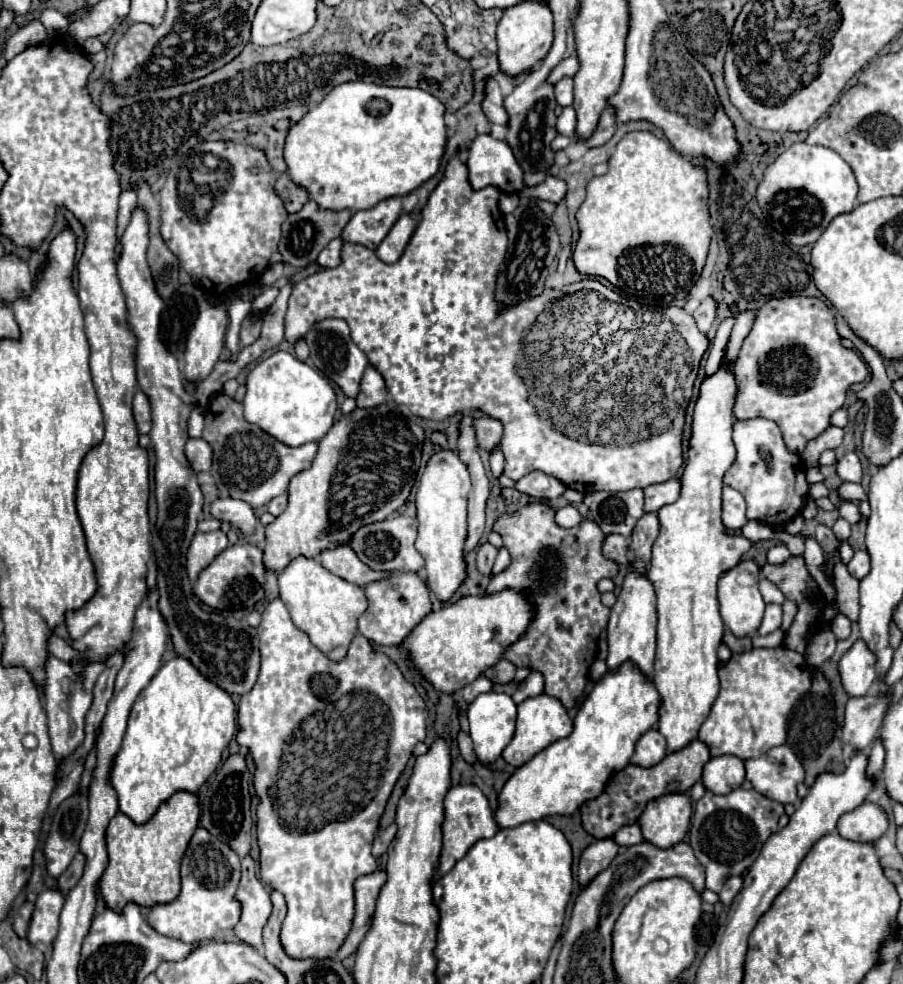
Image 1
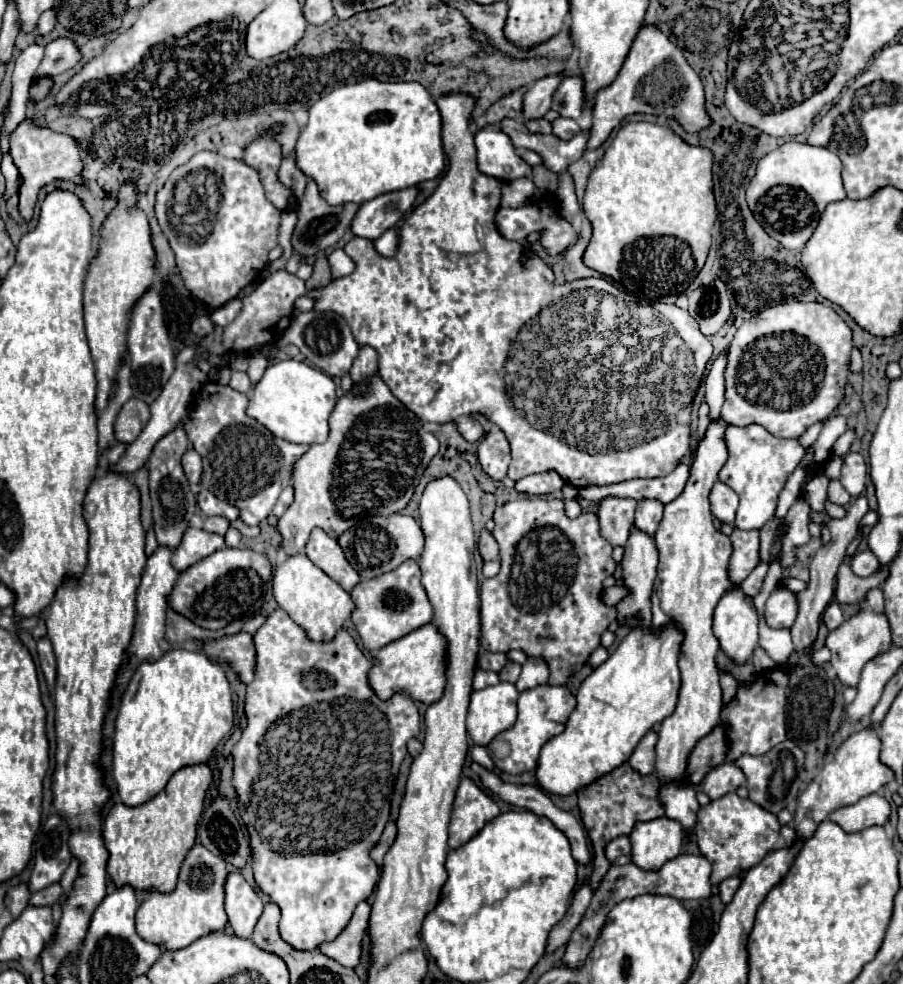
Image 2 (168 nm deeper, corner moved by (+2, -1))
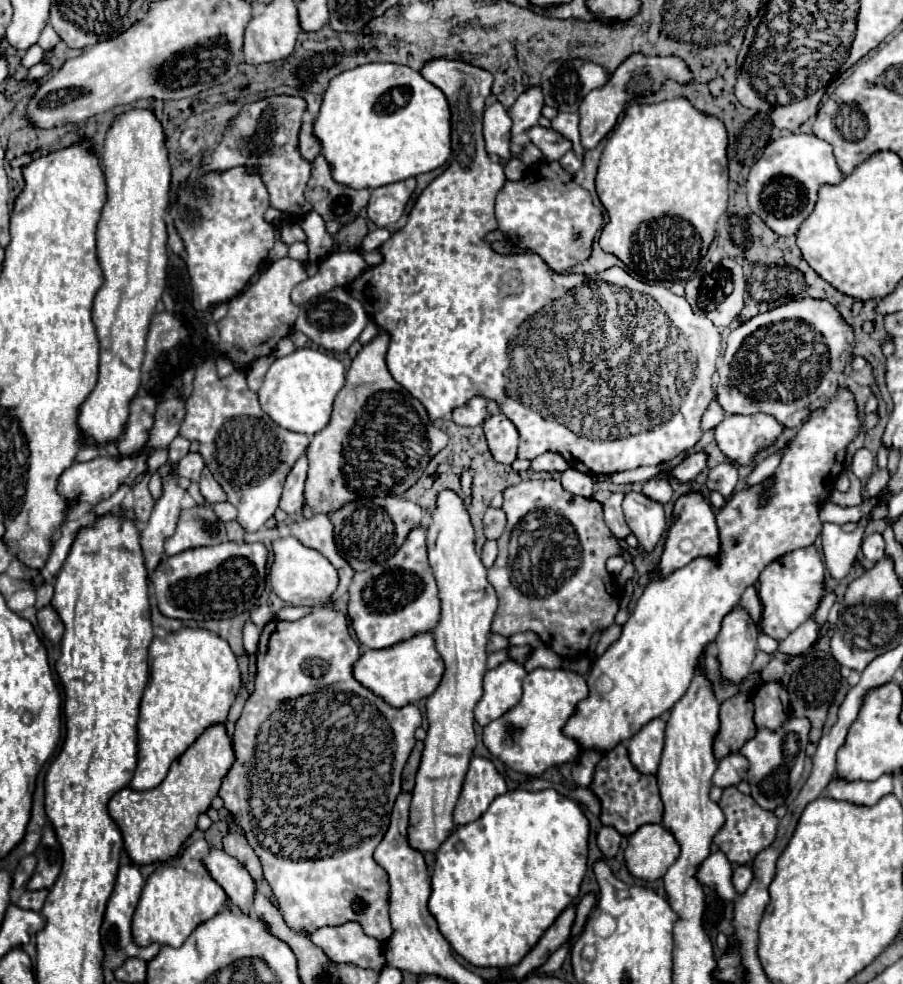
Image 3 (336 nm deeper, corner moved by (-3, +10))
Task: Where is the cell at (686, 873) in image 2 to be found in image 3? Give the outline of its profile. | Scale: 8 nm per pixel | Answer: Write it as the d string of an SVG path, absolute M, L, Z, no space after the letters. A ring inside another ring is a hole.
M722 851L712 853L700 865L696 877L702 885L712 887L722 899L732 901L736 897L736 889L732 885L732 865L730 865L730 861L726 859L726 855Z

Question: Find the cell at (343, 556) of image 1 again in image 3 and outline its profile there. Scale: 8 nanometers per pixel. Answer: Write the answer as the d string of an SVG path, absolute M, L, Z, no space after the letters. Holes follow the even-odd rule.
M318 513L318 515L312 515L312 517L306 517L306 519L300 519L300 521L294 521L290 525L290 531L292 535L306 547L312 547L316 551L320 551L324 557L328 557L328 561L336 567L338 575L340 575L340 585L336 589L336 593L332 595L332 599L340 599L346 591L348 591L348 585L352 581L352 567L338 555L336 551L336 545L334 545L334 535L332 535L332 523L328 519L328 515L324 513Z

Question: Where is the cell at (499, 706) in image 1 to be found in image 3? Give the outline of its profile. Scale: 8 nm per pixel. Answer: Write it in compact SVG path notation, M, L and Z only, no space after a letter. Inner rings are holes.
M508 659L484 675L484 695L474 707L476 721L484 727L490 721L512 709L522 697L522 679L526 677L524 665Z

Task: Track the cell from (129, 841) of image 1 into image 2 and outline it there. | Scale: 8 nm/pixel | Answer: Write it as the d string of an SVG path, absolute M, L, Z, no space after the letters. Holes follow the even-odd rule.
M207 764L181 768L153 800L137 808L129 808L121 802L111 808L105 818L103 840L109 852L107 876L117 888L129 884L135 890L157 890L163 894L175 890L181 862L195 844L197 822L209 784L211 770Z

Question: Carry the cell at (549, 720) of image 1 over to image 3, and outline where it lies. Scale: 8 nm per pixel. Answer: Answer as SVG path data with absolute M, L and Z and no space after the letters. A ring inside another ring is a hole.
M538 667L524 677L522 699L502 717L484 727L482 741L488 751L512 771L528 777L540 777L546 769L572 763L578 757L578 741L562 733L566 721L576 713L576 705L588 697L586 679L568 669Z

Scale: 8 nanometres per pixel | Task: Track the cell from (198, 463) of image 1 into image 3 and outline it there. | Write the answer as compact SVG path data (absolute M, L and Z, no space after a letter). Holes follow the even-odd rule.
M188 453L186 457L180 459L180 463L178 463L178 473L180 473L180 477L186 477L186 479L190 479L190 481L198 481L202 467L204 467L202 455L200 455L200 453Z

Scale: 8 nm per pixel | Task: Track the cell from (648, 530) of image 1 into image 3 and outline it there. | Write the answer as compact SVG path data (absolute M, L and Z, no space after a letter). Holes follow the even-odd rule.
M654 477L654 479L648 479L642 487L642 493L654 501L660 501L660 503L668 503L672 499L672 487L666 479L662 477Z

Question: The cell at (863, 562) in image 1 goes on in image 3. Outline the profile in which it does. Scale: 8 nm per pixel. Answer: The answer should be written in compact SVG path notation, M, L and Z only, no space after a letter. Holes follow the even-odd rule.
M872 533L862 541L862 553L870 563L876 563L884 557L884 539L880 533Z

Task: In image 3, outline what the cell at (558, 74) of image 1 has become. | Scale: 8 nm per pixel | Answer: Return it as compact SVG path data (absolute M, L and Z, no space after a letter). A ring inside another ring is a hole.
M530 87L528 91L524 91L510 109L510 117L512 117L510 133L512 135L526 133L530 127L538 125L542 107L544 107L544 103L542 103L540 87Z

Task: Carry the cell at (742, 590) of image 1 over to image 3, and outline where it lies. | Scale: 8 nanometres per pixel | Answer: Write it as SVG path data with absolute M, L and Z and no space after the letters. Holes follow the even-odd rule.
M736 607L732 613L724 617L722 629L716 639L722 679L738 685L752 673L756 637L758 627L740 607Z

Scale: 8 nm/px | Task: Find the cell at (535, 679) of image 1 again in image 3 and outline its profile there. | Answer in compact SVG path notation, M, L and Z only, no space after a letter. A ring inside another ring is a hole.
M540 645L536 649L532 649L530 657L524 663L526 671L532 671L536 667L548 667L548 669L556 669L562 667L562 659L548 647L548 645Z

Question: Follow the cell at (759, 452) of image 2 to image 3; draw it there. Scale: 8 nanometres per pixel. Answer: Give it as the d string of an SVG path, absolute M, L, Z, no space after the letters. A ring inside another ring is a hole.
M766 413L726 415L714 431L722 453L732 463L748 465L760 449L776 441L782 433L782 425Z

